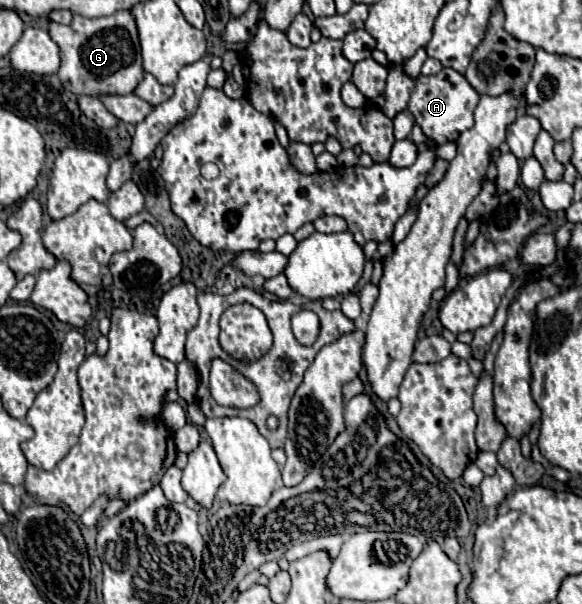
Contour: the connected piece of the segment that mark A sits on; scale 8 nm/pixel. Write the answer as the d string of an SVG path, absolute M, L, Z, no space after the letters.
M442 68L440 74L434 76L418 76L416 78L416 90L410 96L408 110L414 114L416 124L422 128L422 132L434 140L436 144L450 142L450 138L458 138L460 130L468 130L474 124L474 108L478 104L480 96L474 92L474 88L466 82L466 78L456 72Z

